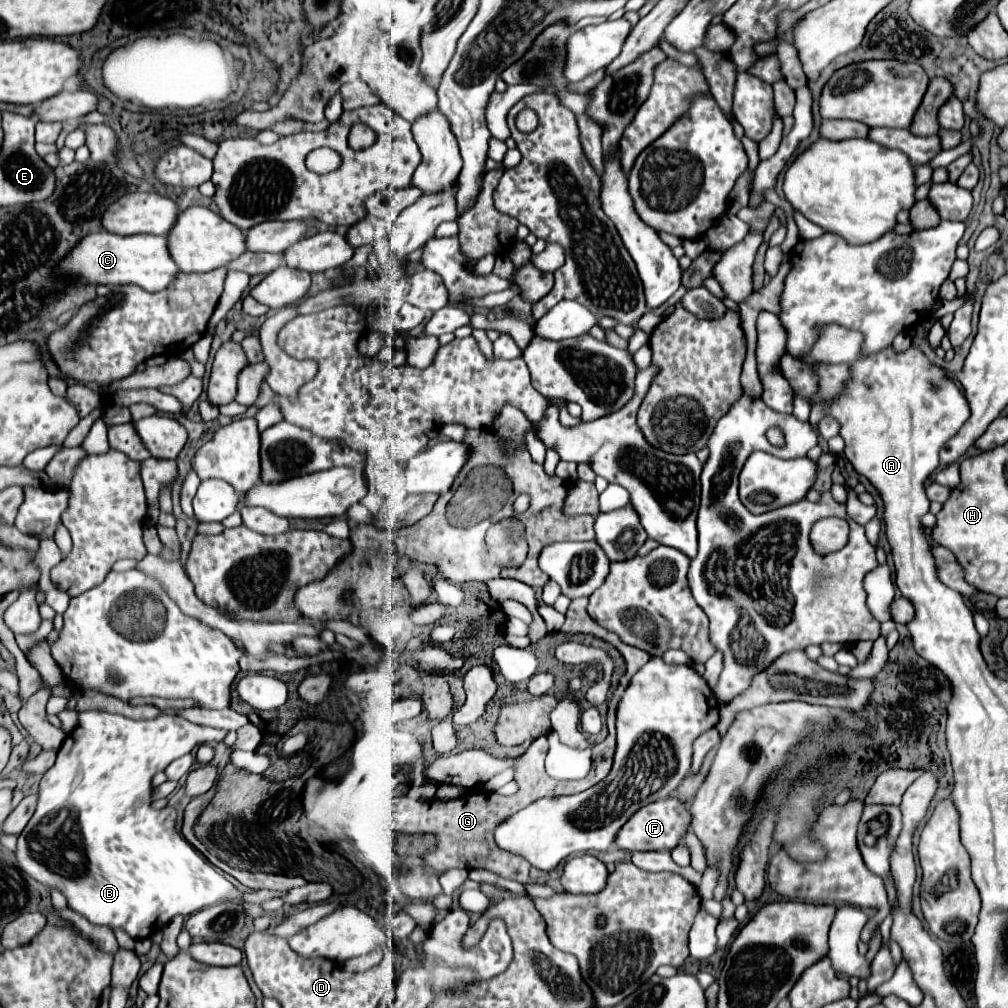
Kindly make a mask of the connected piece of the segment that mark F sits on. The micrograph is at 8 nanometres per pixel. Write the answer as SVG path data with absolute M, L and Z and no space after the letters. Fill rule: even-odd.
M667 797L655 803L649 803L641 807L637 813L631 815L631 819L619 829L615 837L615 845L623 851L661 851L661 849L673 849L681 843L683 833L687 831L691 823L691 815L687 807L677 797Z

